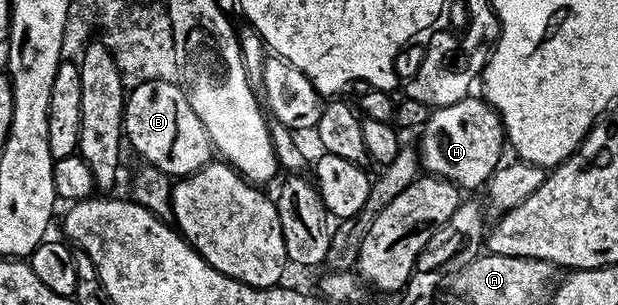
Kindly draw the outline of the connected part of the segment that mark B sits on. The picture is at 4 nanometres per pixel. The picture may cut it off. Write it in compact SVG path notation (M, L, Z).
M149 80L134 85L125 96L123 131L130 151L132 148L143 162L161 170L169 178L192 176L212 163L213 145L209 134L201 118L193 114L193 106L189 106L179 84Z

